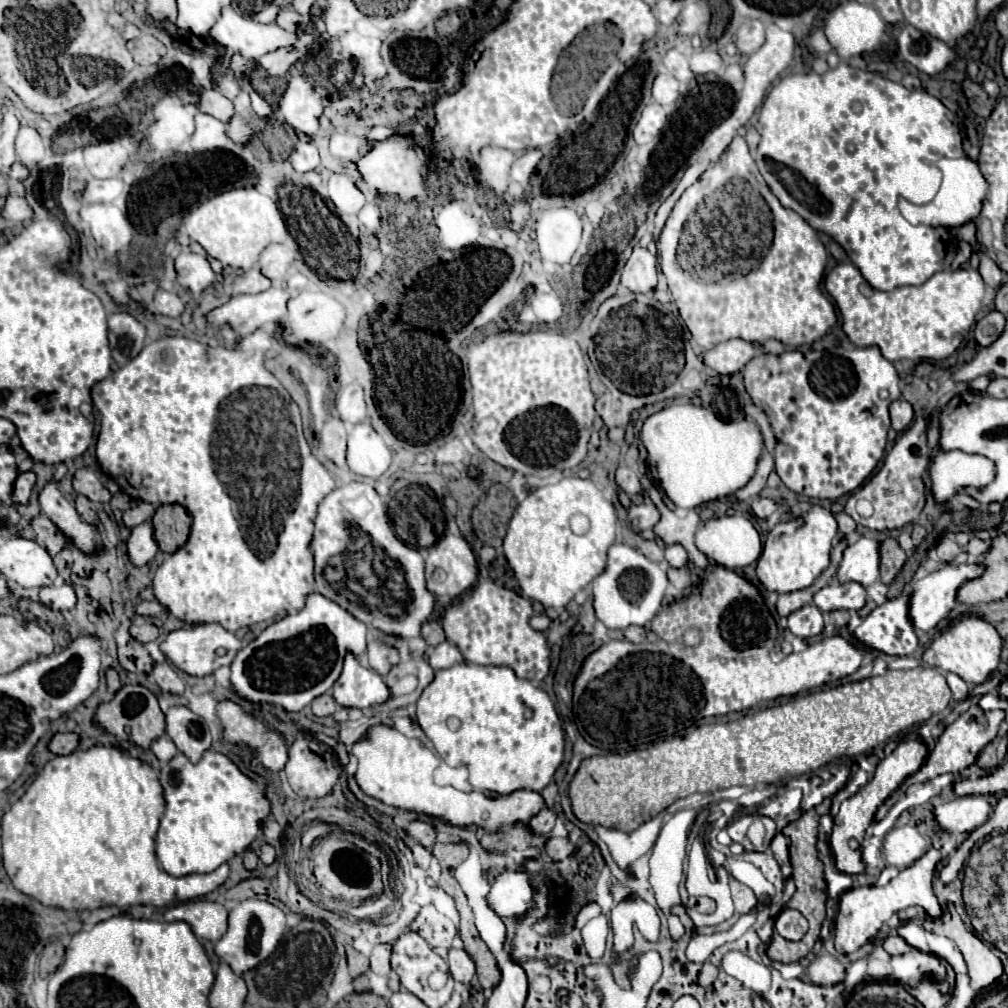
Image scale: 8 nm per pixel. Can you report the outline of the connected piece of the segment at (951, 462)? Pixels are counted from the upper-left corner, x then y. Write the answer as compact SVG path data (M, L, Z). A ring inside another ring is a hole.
M962 451L938 453L930 461L930 477L936 501L944 503L966 485L988 485L994 479L994 463L982 455L968 455Z

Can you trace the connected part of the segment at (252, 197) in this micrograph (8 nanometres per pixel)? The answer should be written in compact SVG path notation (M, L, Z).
M252 187L232 189L208 199L186 217L184 225L190 239L198 241L210 257L218 259L222 265L230 265L244 271L258 263L260 253L270 243L282 243L288 235L276 201L258 193Z

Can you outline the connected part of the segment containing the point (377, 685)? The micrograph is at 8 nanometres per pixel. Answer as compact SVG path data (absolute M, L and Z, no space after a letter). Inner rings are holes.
M348 653L344 659L344 669L332 687L332 695L342 707L372 707L388 699L388 687L378 673L370 667L362 667L358 659Z

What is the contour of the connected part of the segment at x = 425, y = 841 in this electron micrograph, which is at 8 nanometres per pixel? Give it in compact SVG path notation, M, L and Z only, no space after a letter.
M412 821L408 827L404 827L404 831L406 831L408 837L418 841L426 849L432 849L432 845L434 845L434 827L432 827L432 823Z

